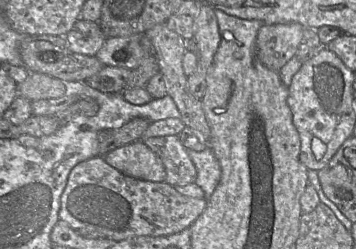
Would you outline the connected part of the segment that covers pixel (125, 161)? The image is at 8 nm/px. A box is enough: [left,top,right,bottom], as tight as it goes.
[102,140,166,182]

